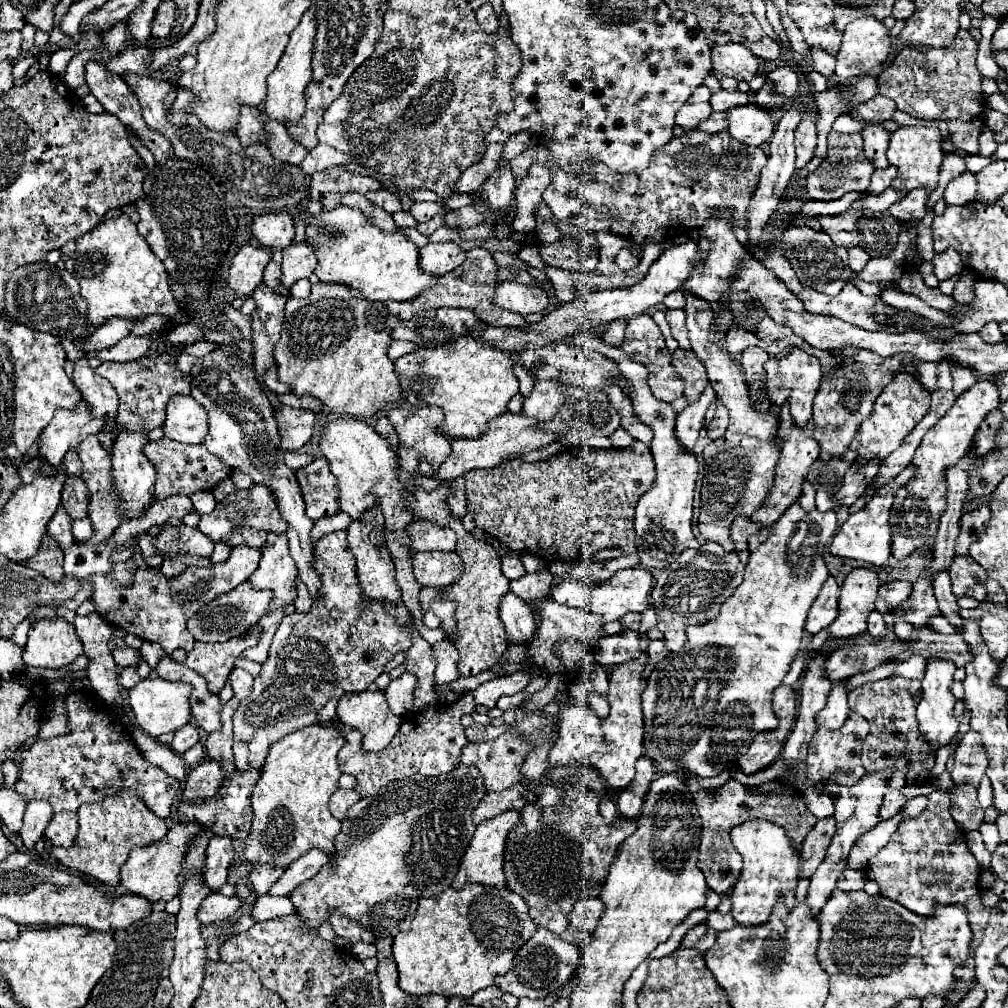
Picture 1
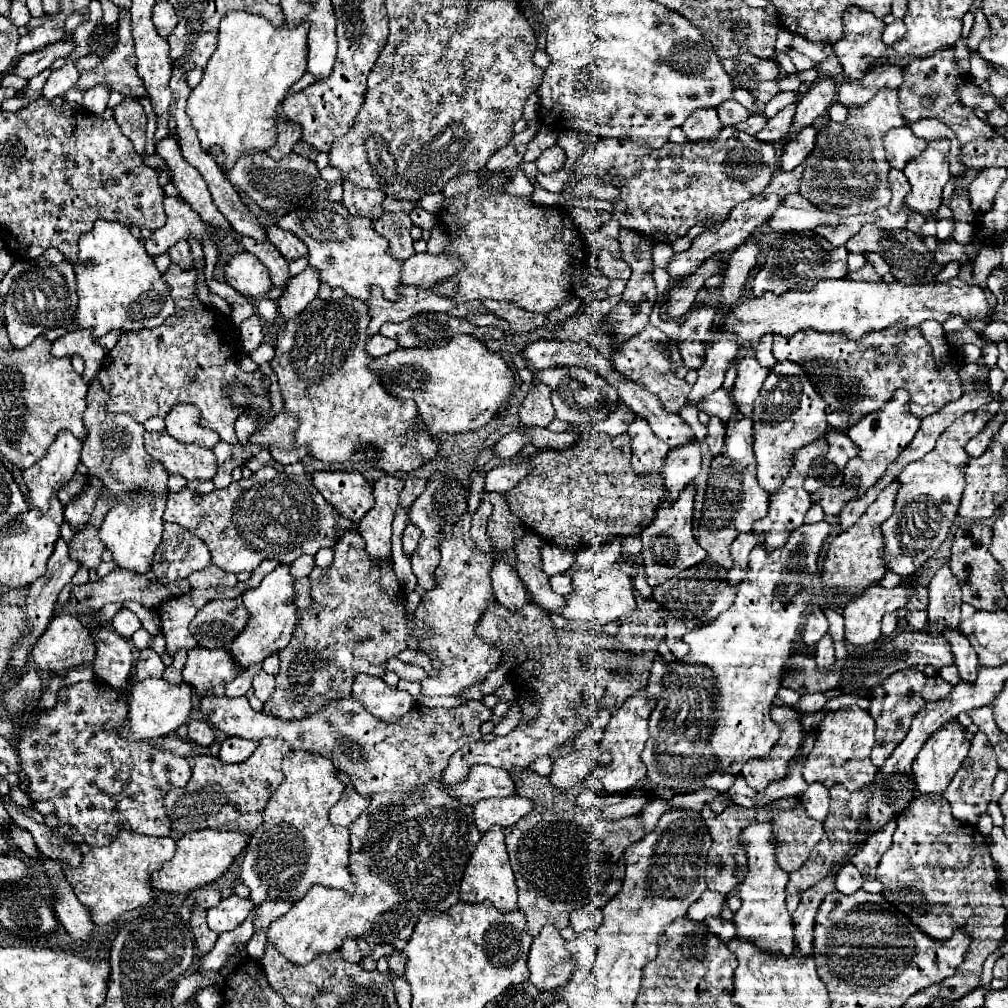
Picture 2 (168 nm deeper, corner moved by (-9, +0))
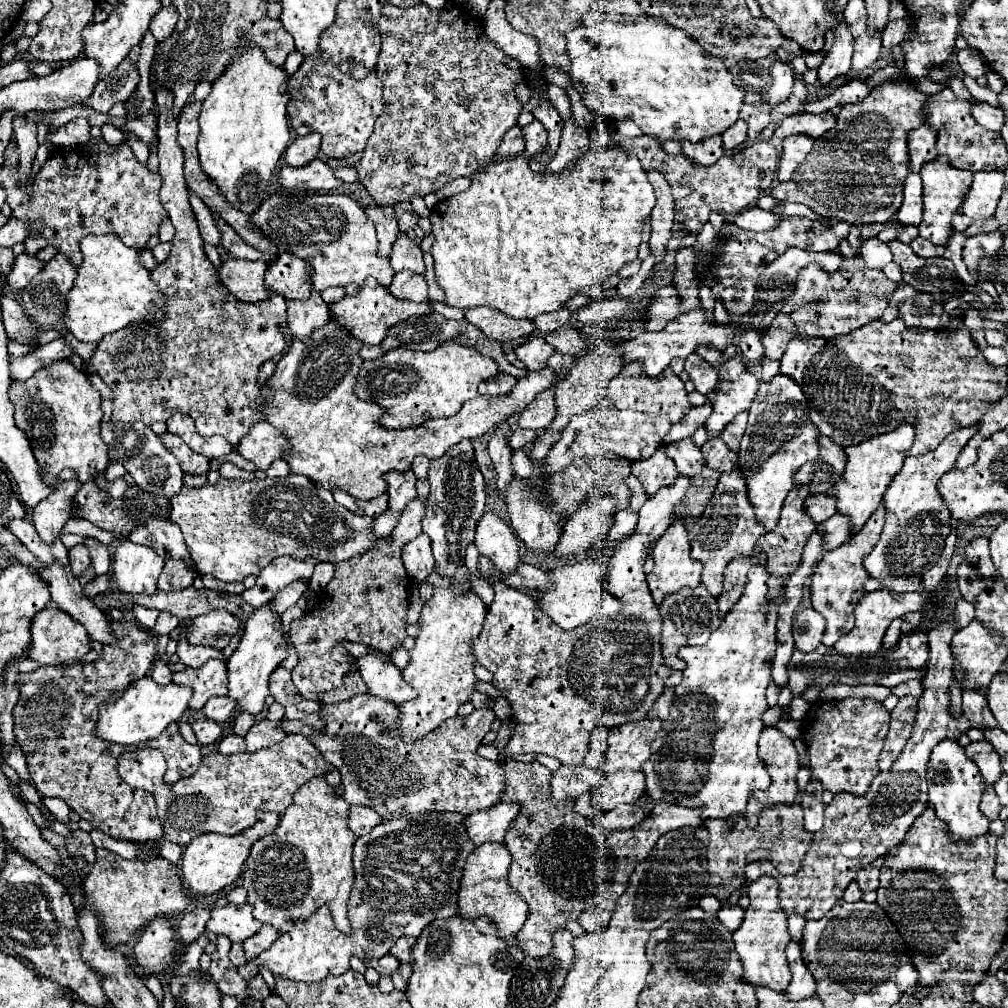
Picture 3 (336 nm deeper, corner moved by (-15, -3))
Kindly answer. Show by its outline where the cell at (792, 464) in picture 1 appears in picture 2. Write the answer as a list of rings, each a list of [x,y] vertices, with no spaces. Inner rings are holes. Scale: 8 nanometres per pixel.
[[[825,436],[815,441],[821,444],[811,444],[811,446],[805,446],[805,448],[801,448],[801,450],[797,450],[797,452],[795,452],[793,466],[791,466],[789,474],[785,476],[783,484],[779,486],[779,490],[777,490],[777,492],[773,494],[773,498],[771,498],[769,514],[767,514],[765,518],[757,520],[757,522],[755,522],[755,526],[753,526],[753,530],[755,530],[755,532],[765,532],[765,536],[767,536],[767,538],[765,538],[765,546],[767,546],[767,550],[769,550],[769,552],[771,552],[771,550],[775,550],[775,548],[781,548],[781,546],[787,542],[787,538],[789,538],[791,530],[795,530],[797,526],[801,526],[801,524],[803,524],[805,512],[807,512],[807,510],[809,510],[809,506],[811,506],[809,492],[803,488],[805,470],[809,468],[811,460],[813,460],[815,456],[819,456],[819,454],[827,454],[827,450],[829,450]],[[807,462],[809,462],[809,464],[807,464]]]

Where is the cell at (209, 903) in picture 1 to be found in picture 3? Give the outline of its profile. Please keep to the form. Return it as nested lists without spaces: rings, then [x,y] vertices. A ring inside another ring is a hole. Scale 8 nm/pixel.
[[[227,903],[223,907],[211,909],[211,919],[207,921],[207,931],[215,935],[227,937],[231,943],[243,943],[253,937],[261,929],[261,923],[253,917],[251,903],[233,905]]]

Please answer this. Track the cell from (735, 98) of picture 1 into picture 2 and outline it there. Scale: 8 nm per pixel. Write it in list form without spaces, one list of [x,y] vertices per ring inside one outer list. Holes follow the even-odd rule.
[[[725,100],[721,106],[717,106],[717,114],[719,114],[723,126],[733,126],[733,124],[745,122],[749,118],[749,112],[737,100]]]

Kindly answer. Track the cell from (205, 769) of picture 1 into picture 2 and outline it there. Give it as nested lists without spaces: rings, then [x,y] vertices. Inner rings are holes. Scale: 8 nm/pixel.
[[[227,738],[221,744],[219,760],[221,762],[245,762],[253,754],[255,748],[257,748],[257,742],[249,742],[241,738]]]

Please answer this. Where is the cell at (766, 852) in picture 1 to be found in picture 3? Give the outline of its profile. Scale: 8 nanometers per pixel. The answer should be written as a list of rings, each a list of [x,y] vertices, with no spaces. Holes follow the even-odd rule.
[[[759,877],[749,885],[747,895],[751,903],[745,909],[745,919],[741,927],[733,931],[733,943],[739,961],[743,963],[743,981],[755,987],[769,987],[781,993],[787,989],[787,983],[791,979],[791,969],[785,957],[785,949],[791,939],[787,933],[787,915],[783,915],[779,907],[777,893],[779,893],[777,883],[771,877]]]

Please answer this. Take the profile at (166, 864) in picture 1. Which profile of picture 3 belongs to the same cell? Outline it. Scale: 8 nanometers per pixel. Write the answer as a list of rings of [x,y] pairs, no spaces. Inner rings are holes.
[[[259,811],[257,815],[257,823],[237,835],[217,835],[217,833],[203,833],[199,837],[195,837],[181,859],[181,871],[183,871],[183,881],[187,885],[189,891],[193,893],[201,893],[201,895],[211,895],[221,891],[227,885],[233,885],[237,881],[237,877],[241,875],[241,867],[245,863],[245,859],[249,857],[249,849],[251,845],[261,839],[267,833],[273,833],[279,825],[279,815],[277,813],[269,813],[269,811]]]

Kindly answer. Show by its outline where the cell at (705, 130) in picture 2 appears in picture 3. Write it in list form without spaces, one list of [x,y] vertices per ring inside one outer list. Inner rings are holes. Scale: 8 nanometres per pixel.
[[[719,135],[711,139],[703,139],[703,143],[681,143],[681,153],[691,159],[697,165],[711,165],[717,163],[717,159],[725,153],[723,147],[719,147]]]

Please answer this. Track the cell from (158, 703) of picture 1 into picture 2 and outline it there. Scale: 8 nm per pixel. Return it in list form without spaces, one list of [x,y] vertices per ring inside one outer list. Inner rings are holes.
[[[149,678],[141,680],[133,686],[131,696],[129,696],[129,726],[123,728],[121,734],[125,734],[131,740],[149,740],[157,736],[169,736],[173,730],[177,730],[181,724],[189,720],[191,708],[193,708],[193,692],[191,686],[181,682],[181,684],[167,684],[165,680]]]

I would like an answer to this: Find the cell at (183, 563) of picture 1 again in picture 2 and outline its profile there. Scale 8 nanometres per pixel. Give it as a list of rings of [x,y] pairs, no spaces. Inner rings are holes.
[[[209,564],[207,568],[189,574],[187,580],[189,580],[191,588],[211,588],[211,586],[229,588],[229,586],[235,586],[239,582],[233,572],[225,572],[219,566],[215,566],[215,564]]]

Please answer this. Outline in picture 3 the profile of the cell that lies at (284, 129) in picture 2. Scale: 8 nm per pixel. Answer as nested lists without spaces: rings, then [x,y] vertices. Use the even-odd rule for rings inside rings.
[[[309,133],[305,137],[297,137],[285,151],[285,161],[291,167],[303,167],[311,163],[321,151],[321,135]]]

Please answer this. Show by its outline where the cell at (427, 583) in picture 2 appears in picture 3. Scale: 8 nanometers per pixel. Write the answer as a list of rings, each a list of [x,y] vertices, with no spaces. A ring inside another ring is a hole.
[[[463,439],[455,447],[447,449],[447,455],[431,459],[429,481],[431,491],[427,497],[427,515],[423,519],[423,531],[431,537],[435,573],[453,577],[457,567],[465,563],[465,549],[473,543],[475,525],[485,513],[485,481],[475,461],[473,443],[469,439]]]

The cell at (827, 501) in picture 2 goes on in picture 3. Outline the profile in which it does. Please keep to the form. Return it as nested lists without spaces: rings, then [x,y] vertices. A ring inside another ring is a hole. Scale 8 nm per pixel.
[[[809,495],[805,499],[805,511],[807,515],[815,521],[815,523],[821,523],[823,519],[835,515],[835,497],[829,497],[829,495]]]

